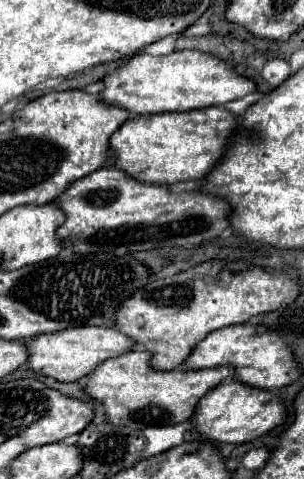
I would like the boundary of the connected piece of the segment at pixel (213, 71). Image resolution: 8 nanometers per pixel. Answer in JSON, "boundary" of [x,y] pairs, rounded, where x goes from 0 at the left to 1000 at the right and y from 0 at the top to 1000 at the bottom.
{"boundary":[[[589,104],[549,117],[431,117],[424,129],[339,159],[332,213],[411,225],[431,234],[431,242],[464,242],[734,221],[760,209],[813,200],[832,188],[839,171],[786,159],[747,129],[655,104]]]}

